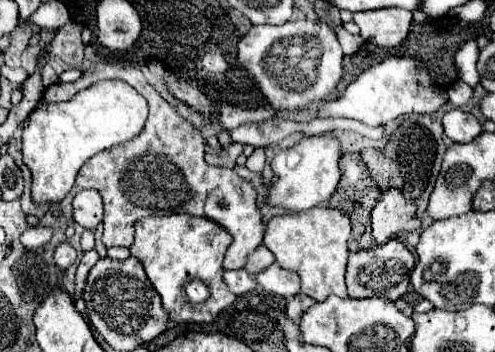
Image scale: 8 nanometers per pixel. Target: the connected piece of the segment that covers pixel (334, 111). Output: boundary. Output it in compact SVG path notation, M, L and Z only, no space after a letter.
M387 58L381 64L375 64L371 68L367 68L365 72L359 74L359 78L355 82L351 82L347 86L347 90L343 92L341 98L337 100L327 100L319 106L317 116L319 118L355 118L361 120L365 124L371 126L379 126L379 124L387 124L393 118L401 116L401 114L431 114L437 112L439 108L443 108L447 104L447 92L439 90L429 74L427 68L421 66L415 58Z

